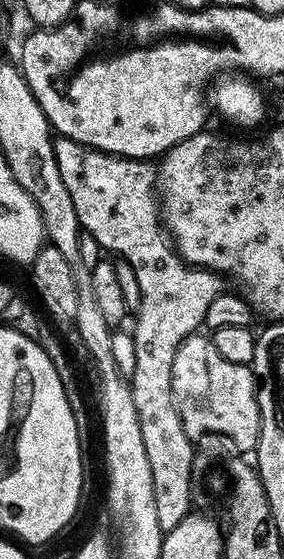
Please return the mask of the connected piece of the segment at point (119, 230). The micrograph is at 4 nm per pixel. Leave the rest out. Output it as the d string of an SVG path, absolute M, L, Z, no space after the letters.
M62 136L55 138L54 148L58 171L74 203L81 230L94 235L101 250L109 249L117 258L130 263L141 288L141 309L135 312L136 329L131 330L135 364L130 384L153 475L158 526L167 531L178 527L194 505L191 479L194 443L184 433L172 402L174 355L178 355L178 347L182 347L184 340L204 325L206 307L222 292L222 277L211 269L188 264L177 253L172 234L162 224L158 169L151 160L100 153Z

